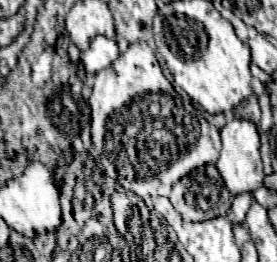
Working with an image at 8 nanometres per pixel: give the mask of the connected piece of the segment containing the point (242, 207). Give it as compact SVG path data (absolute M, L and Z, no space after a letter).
M240 194L232 200L232 206L230 206L230 212L228 212L228 218L232 224L242 224L244 222L244 216L248 212L252 204L252 196L250 194Z

